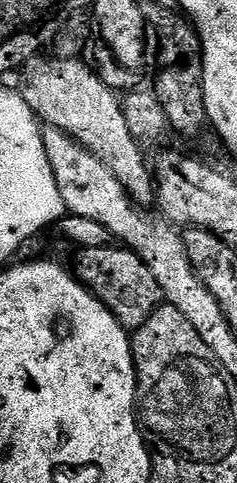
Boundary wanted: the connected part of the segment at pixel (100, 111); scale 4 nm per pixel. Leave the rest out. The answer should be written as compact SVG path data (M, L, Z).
M41 54L29 61L23 69L25 88L20 89L21 97L27 102L42 125L66 132L91 154L95 154L109 167L111 174L119 178L134 204L149 210L155 204L155 172L141 153L142 145L131 134L127 126L125 106L122 97L95 74L95 70L81 58L62 58Z

